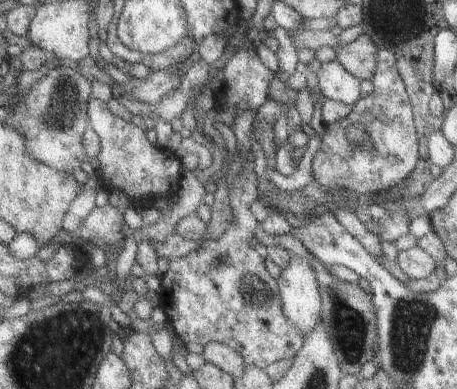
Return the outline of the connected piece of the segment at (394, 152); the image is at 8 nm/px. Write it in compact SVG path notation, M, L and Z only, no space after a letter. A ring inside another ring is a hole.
M381 49L376 62L376 71L370 79L374 85L371 94L355 102L345 119L326 125L327 129L322 139L323 147L321 147L321 151L315 159L315 179L321 185L329 185L330 189L343 187L343 189L353 194L382 192L405 179L417 165L419 159L418 133L414 124L412 105L410 104L406 85L398 72L396 61L397 59L391 51ZM357 122L363 124L368 131L370 140L367 147L353 146L347 139L346 129Z

